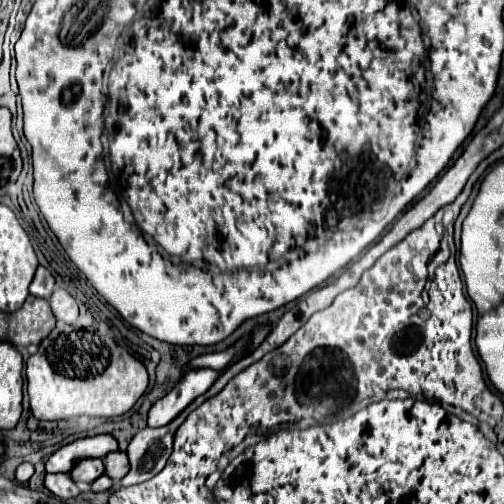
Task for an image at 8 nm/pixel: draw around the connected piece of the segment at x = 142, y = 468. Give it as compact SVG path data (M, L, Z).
M181 412L173 422L161 426L161 428L143 428L137 432L127 448L127 456L131 462L129 474L121 480L121 486L133 486L141 484L155 474L163 470L167 464L167 458L171 456L173 436L177 428L185 422L189 414Z

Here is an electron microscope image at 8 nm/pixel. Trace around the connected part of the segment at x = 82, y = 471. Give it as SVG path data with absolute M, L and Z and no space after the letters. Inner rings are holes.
M89 458L89 460L79 460L77 466L71 470L71 476L75 478L75 482L95 482L101 474L105 472L103 460L99 458Z

